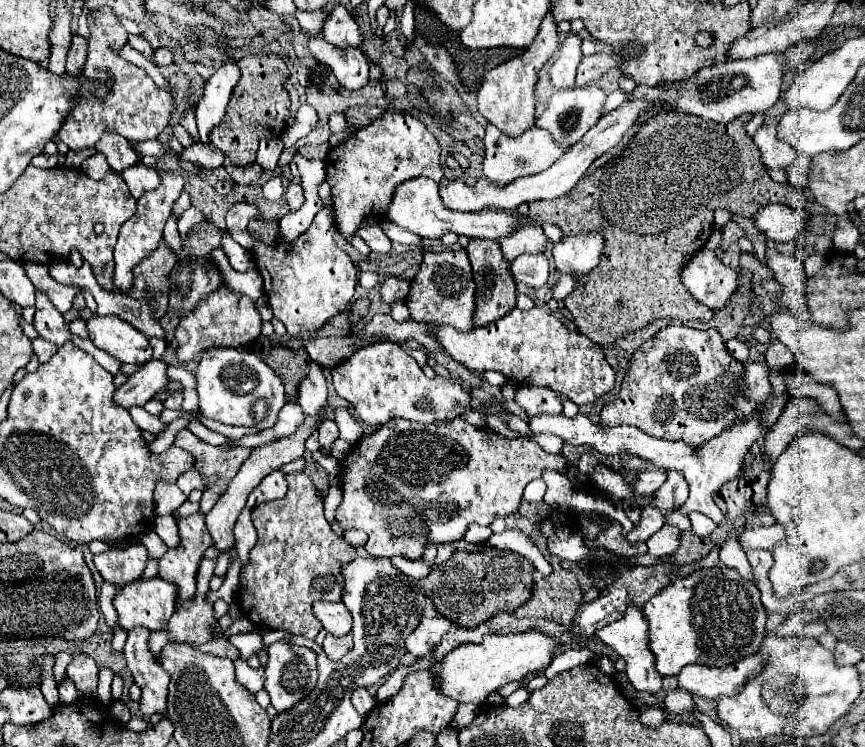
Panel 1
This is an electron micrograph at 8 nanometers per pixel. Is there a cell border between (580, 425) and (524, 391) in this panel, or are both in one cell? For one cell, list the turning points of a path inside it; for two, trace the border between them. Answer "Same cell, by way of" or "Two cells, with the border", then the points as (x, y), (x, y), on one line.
Two cells, with the border (519, 409), (524, 411), (524, 413), (527, 413), (530, 417), (540, 416), (541, 414), (557, 415), (563, 413)

